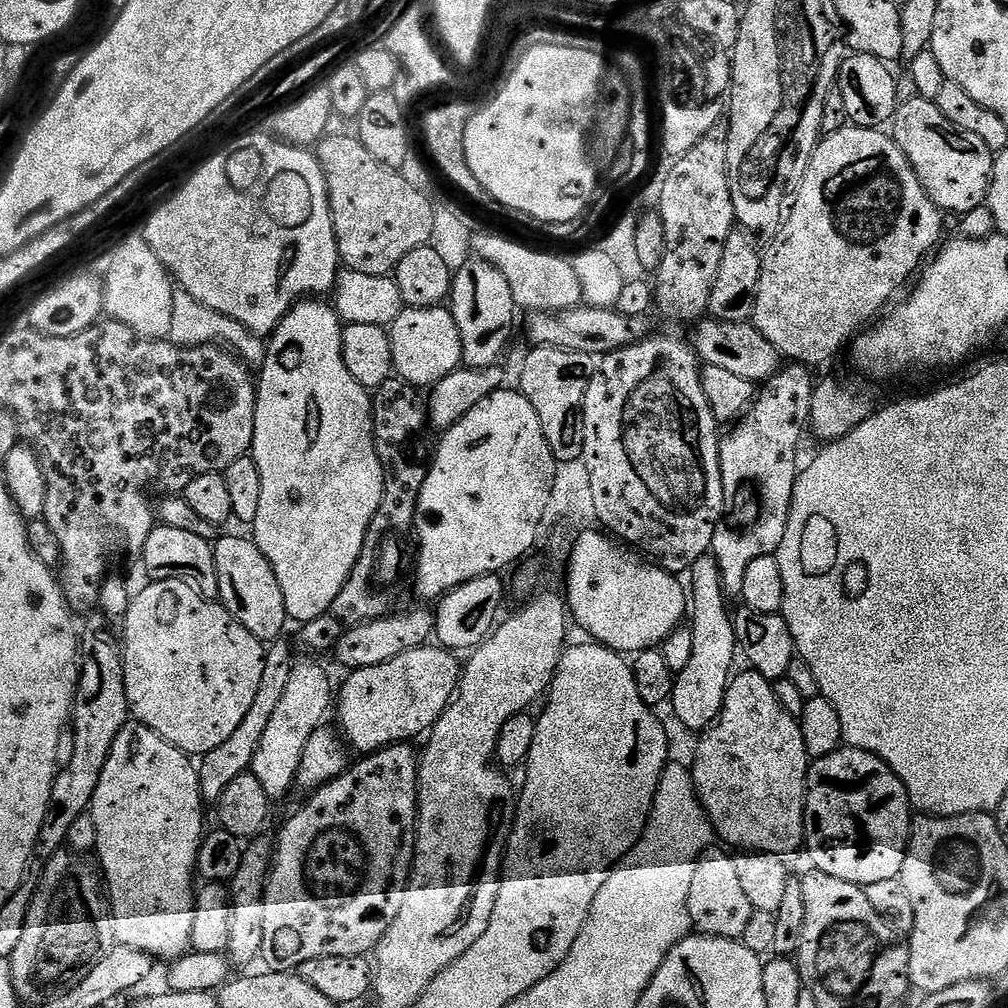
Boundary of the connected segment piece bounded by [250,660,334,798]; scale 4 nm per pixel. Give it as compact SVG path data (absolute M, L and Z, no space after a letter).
M304 660L293 665L290 682L266 724L250 769L251 775L262 782L262 788L270 798L276 798L286 793L290 786L293 787L302 750L313 730L325 721L323 718L330 706L331 696L333 699L334 686L332 688L327 672L318 663Z

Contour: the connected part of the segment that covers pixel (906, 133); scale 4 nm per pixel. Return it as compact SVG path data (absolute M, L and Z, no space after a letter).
M919 94L913 97L897 107L890 132L906 154L921 186L945 213L963 214L981 207L987 201L988 187L992 184L994 152L978 133L959 128L950 117L944 116L945 109L936 100L926 100Z

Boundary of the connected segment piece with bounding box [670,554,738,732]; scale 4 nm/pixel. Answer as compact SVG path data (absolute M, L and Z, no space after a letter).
M710 554L700 556L691 565L690 574L692 588L690 586L688 627L692 634L692 653L688 665L675 675L670 697L675 716L682 721L683 726L691 732L702 732L720 714L738 645L732 614L730 608L728 612L726 604L728 598L715 557Z

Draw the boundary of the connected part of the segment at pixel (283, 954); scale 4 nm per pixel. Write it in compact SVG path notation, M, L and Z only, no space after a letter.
M401 742L399 744L391 744L388 748L381 748L379 752L373 752L360 758L360 761L353 763L351 767L340 773L339 776L335 776L333 780L329 780L326 784L321 784L319 788L315 789L311 793L312 796L284 825L280 828L280 837L276 840L276 848L274 844L274 855L270 860L270 867L268 869L268 878L264 881L264 905L262 906L262 942L264 943L263 955L269 956L273 960L273 965L276 966L299 966L310 962L310 958L318 958L319 956L362 956L371 953L379 944L382 937L384 937L384 931L388 928L388 923L391 922L396 916L396 904L394 901L403 896L404 889L408 886L408 877L412 874L412 858L416 855L416 822L418 819L418 785L420 782L420 769L418 767L418 752L417 749L412 749L413 745L408 742Z

